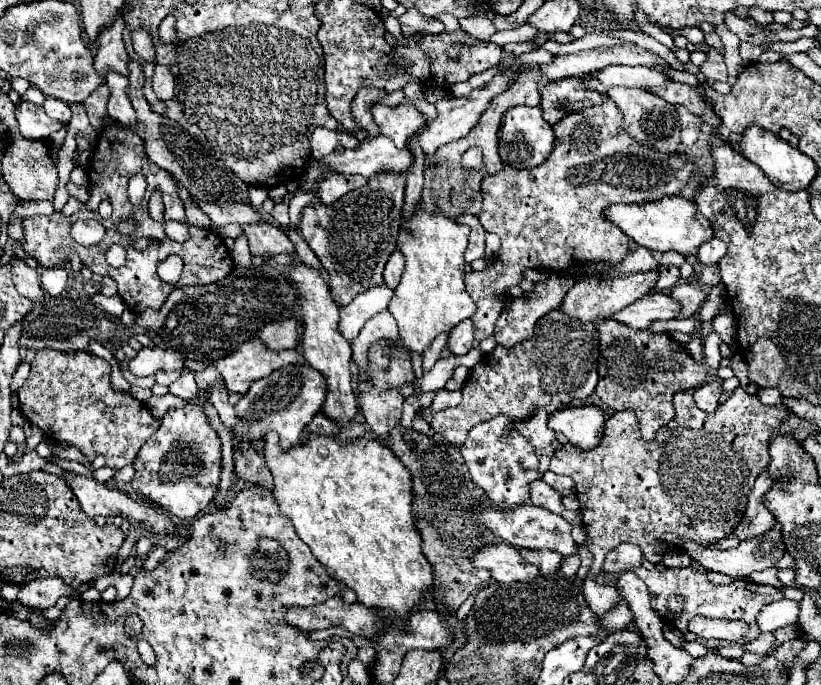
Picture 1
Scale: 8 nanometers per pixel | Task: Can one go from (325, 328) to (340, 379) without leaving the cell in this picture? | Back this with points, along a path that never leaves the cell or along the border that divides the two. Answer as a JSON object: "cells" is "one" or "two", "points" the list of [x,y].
{"cells":"one","points":[[341,370]]}

